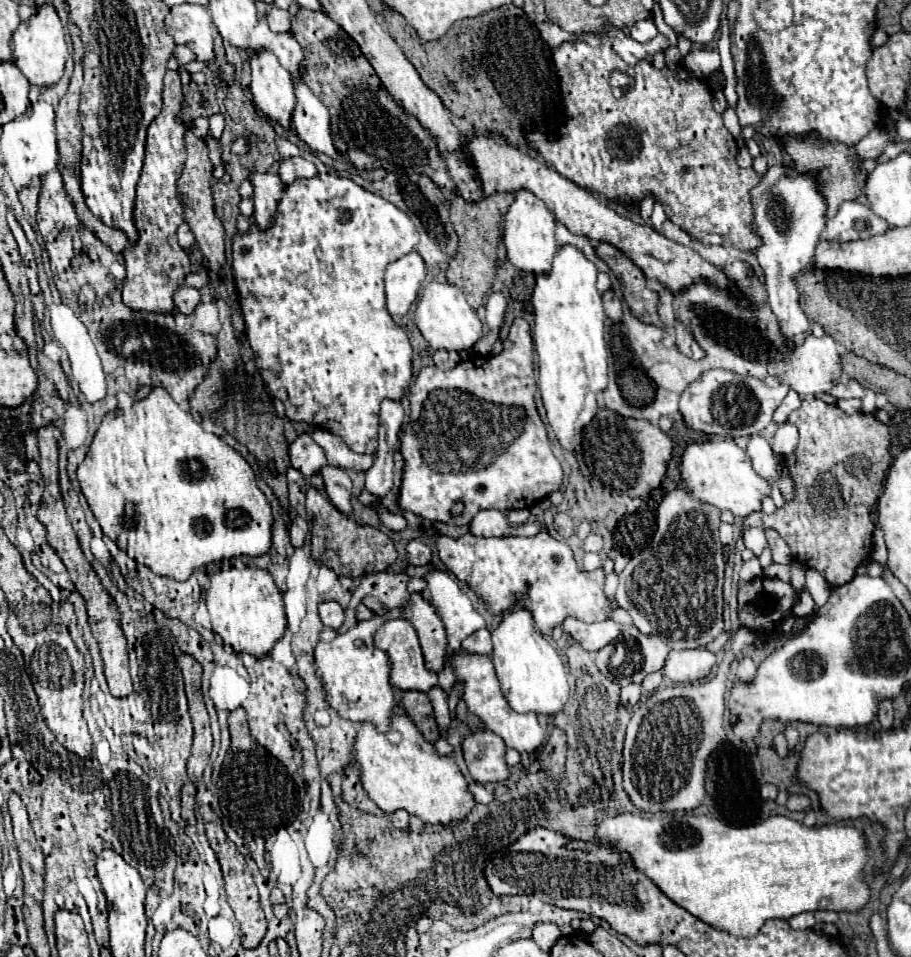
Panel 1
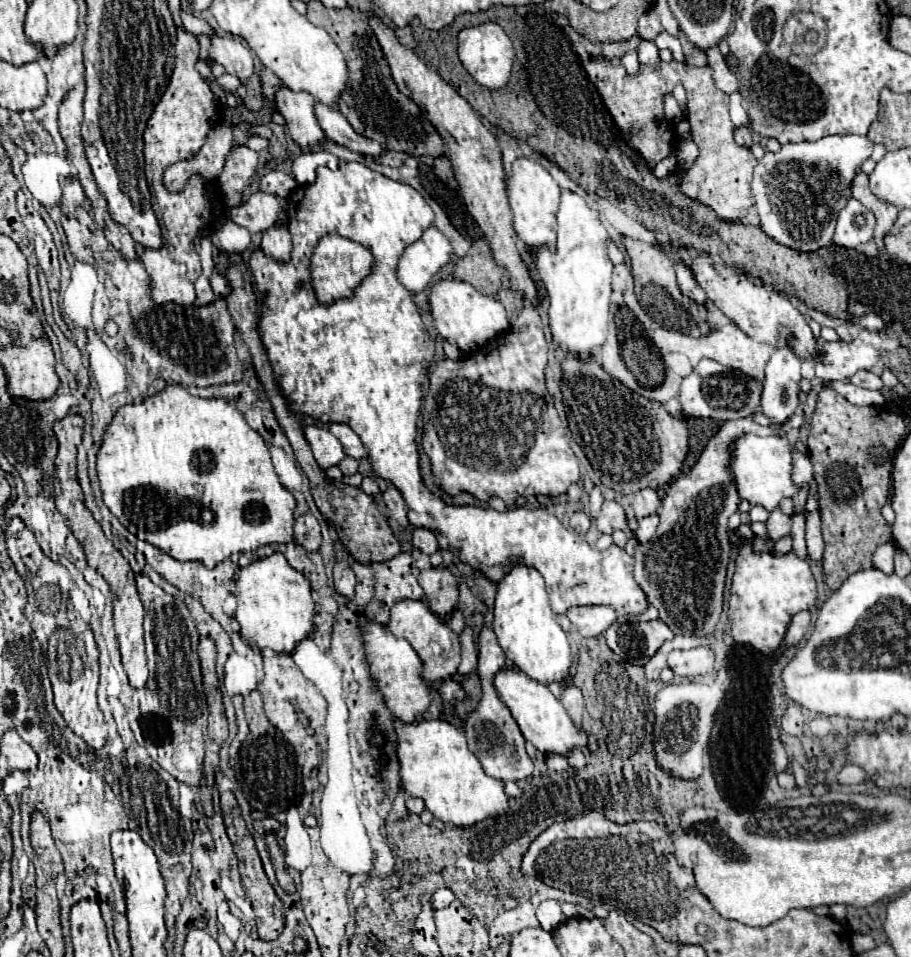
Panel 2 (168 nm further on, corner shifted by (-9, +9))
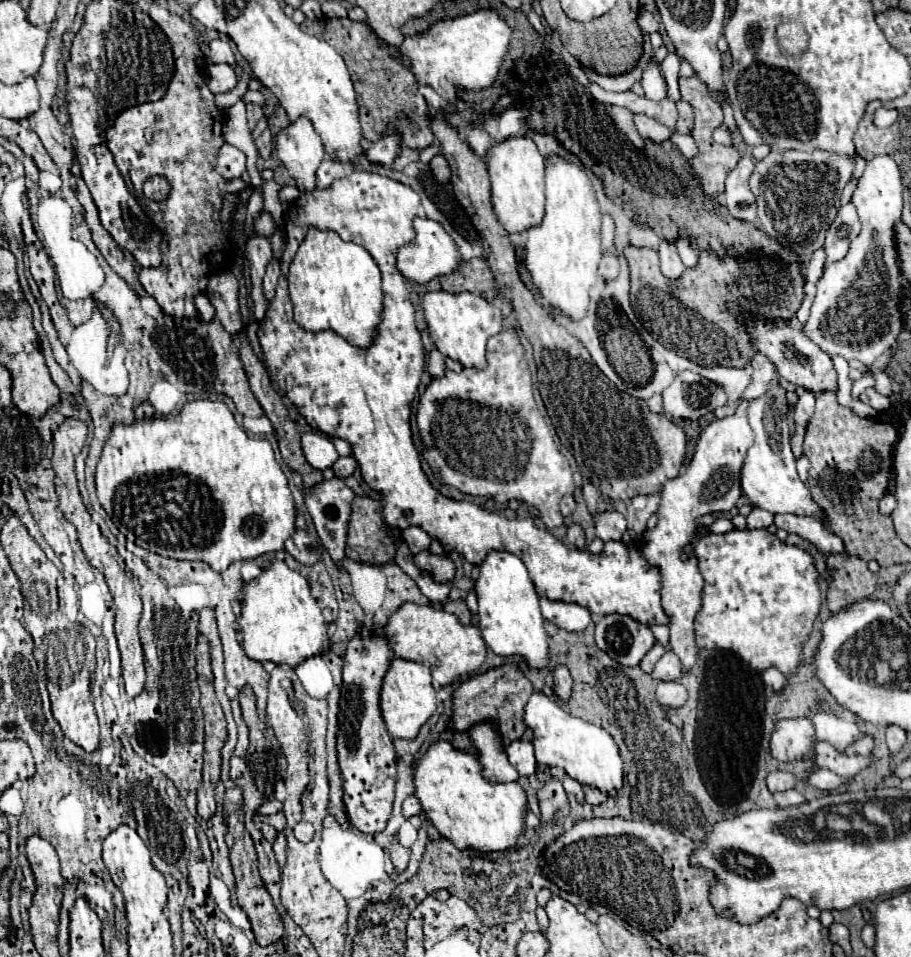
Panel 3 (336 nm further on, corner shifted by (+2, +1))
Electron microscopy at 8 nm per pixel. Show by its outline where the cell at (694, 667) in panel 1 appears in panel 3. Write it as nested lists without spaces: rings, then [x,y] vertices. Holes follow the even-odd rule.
[[[667,651],[657,663],[655,663],[655,669],[653,669],[653,679],[657,681],[679,681],[683,677],[683,667],[681,667],[681,661],[679,657],[673,653],[673,651]]]

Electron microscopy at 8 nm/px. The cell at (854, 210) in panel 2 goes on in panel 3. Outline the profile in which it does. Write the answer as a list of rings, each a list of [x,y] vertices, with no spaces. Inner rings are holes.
[[[853,203],[843,205],[835,221],[829,225],[825,245],[823,245],[829,263],[835,263],[847,255],[849,243],[859,235],[859,229],[861,229],[861,223],[859,223]]]

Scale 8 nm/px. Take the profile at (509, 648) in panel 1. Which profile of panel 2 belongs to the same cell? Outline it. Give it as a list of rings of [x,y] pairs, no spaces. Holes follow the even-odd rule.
[[[512,565],[512,569],[502,577],[502,581],[498,581],[492,627],[508,661],[512,661],[530,679],[536,679],[540,683],[562,683],[570,675],[568,669],[572,665],[572,657],[568,637],[556,623],[556,617],[550,609],[544,579],[534,567]]]

